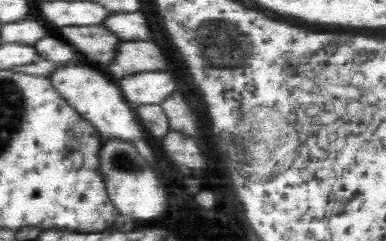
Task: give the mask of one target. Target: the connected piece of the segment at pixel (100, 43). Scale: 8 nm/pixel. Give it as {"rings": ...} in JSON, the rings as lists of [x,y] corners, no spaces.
{"rings":[[[64,26],[58,34],[80,52],[84,60],[106,66],[116,56],[118,38],[104,26]]]}

